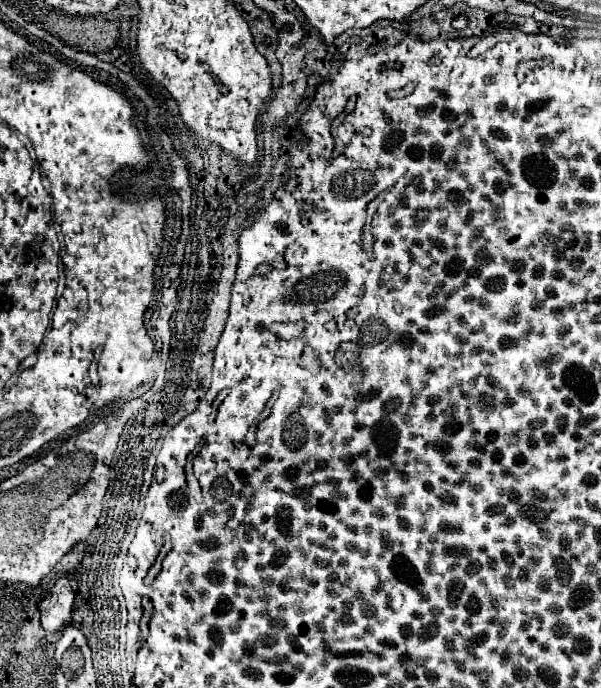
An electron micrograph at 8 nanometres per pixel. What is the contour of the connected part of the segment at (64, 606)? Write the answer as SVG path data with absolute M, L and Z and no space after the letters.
M58 579L50 591L50 597L46 597L40 603L42 627L46 631L60 631L66 625L70 625L72 623L72 603L74 603L72 587L68 585L66 579Z

